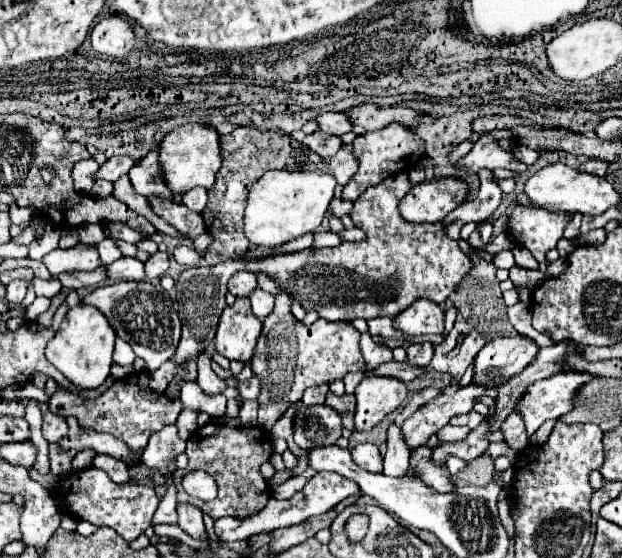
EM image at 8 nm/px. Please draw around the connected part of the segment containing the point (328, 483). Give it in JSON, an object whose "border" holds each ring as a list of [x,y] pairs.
{"border":[[[318,472],[314,478],[310,478],[304,486],[304,490],[300,490],[296,496],[288,498],[288,500],[276,500],[270,498],[268,504],[254,516],[248,518],[220,518],[214,521],[214,531],[216,536],[224,542],[232,542],[232,540],[248,540],[254,534],[264,534],[264,532],[272,532],[278,528],[286,528],[286,526],[294,526],[304,522],[306,518],[324,514],[328,510],[332,510],[338,502],[342,502],[344,498],[356,494],[360,488],[356,482],[336,474],[336,472]]]}

